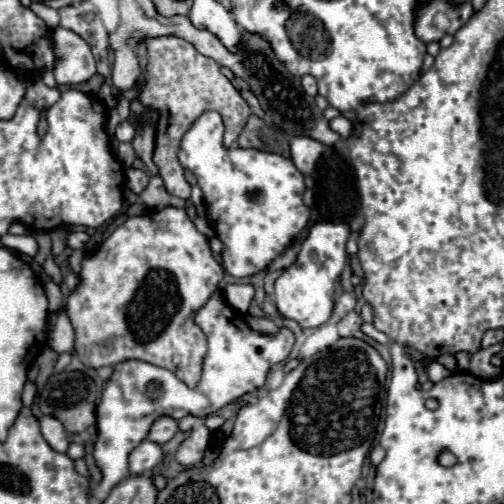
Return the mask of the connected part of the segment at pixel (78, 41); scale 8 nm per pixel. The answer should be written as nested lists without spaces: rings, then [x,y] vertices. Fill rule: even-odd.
[[[56,28],[54,42],[58,56],[54,76],[60,86],[74,86],[96,74],[96,60],[92,50],[76,32]]]

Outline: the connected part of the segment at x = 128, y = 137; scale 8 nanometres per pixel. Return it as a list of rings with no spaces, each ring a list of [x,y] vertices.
[[[120,122],[120,126],[116,128],[116,138],[118,138],[120,142],[132,142],[132,138],[134,138],[134,128],[132,128],[132,124],[130,124],[130,122]]]

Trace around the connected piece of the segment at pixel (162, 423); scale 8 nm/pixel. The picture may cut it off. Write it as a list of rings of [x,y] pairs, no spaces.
[[[162,416],[158,418],[152,428],[150,428],[150,434],[148,434],[148,440],[150,442],[156,442],[156,444],[166,444],[168,440],[172,440],[172,436],[178,432],[178,422],[174,418],[168,418],[168,416]]]

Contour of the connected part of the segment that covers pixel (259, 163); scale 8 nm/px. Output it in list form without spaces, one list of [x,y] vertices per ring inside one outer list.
[[[206,111],[200,114],[180,140],[178,160],[182,168],[190,170],[196,176],[198,186],[204,192],[208,220],[212,222],[216,236],[224,244],[224,252],[220,254],[224,270],[236,278],[246,278],[268,270],[268,266],[280,254],[286,252],[286,246],[290,246],[290,242],[306,228],[310,208],[302,202],[304,176],[292,164],[292,160],[280,154],[260,152],[256,148],[226,148],[223,144],[224,130],[225,126],[219,113]]]

